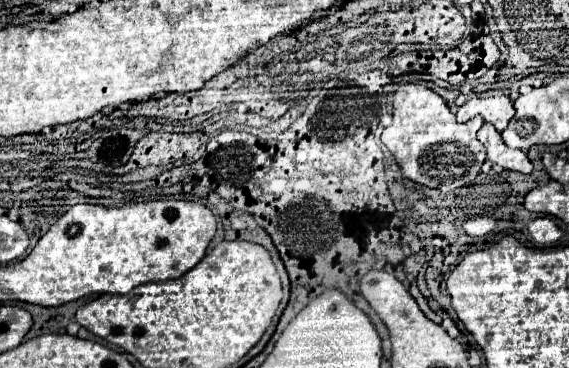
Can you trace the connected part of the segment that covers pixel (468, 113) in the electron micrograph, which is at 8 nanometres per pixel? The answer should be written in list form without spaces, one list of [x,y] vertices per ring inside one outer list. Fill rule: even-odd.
[[[496,96],[496,98],[472,98],[470,102],[458,108],[456,118],[458,122],[468,122],[474,116],[482,116],[486,122],[494,124],[498,132],[502,132],[514,114],[516,110],[512,100],[508,96]]]

